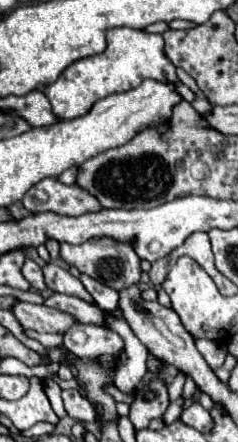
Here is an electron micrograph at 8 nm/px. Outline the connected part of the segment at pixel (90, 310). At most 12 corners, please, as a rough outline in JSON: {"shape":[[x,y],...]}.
{"shape":[[53,292],[45,306],[73,314],[81,324],[103,326],[107,314],[77,296]]}

